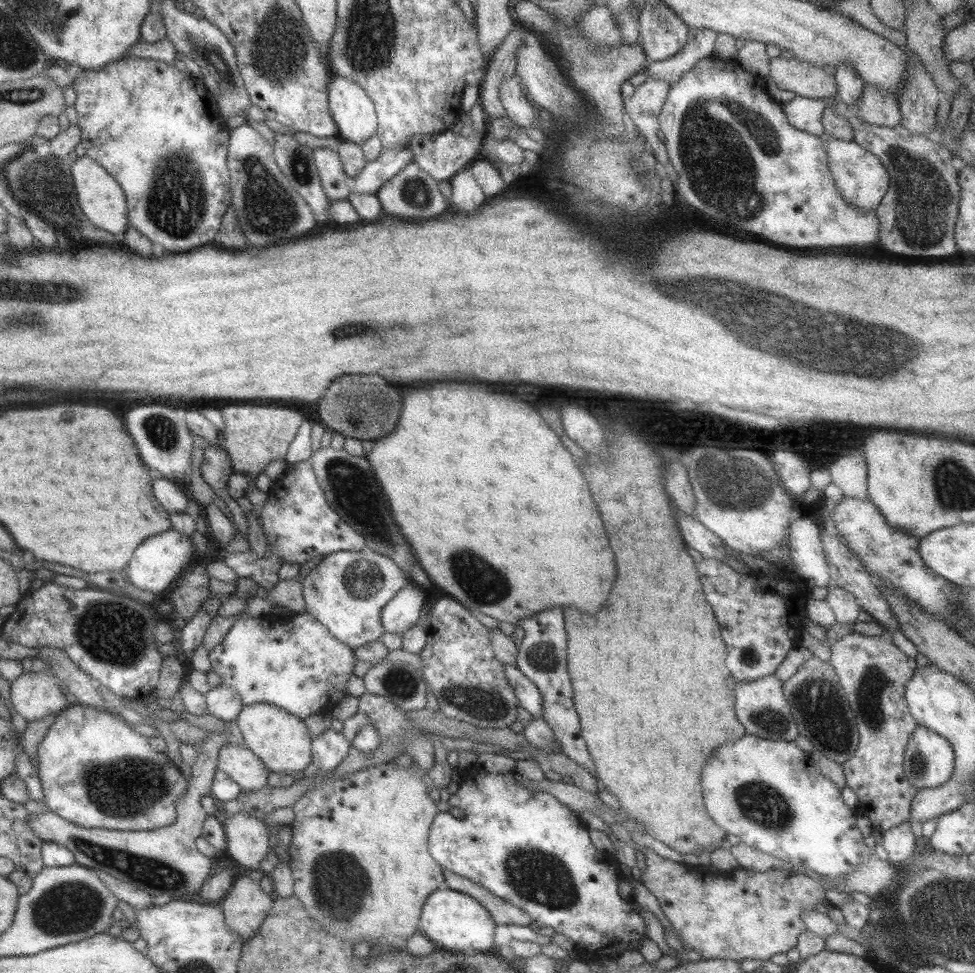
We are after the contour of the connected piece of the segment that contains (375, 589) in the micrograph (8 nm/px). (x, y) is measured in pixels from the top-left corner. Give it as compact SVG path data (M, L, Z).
M363 551L333 552L319 560L303 579L302 597L307 613L327 627L333 638L351 650L377 641L383 632L379 614L395 592L409 582L409 576L386 556Z

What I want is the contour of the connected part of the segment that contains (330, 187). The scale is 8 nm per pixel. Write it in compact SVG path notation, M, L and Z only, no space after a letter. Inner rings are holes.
M317 147L312 156L326 197L330 201L347 199L350 183L337 152L334 149Z

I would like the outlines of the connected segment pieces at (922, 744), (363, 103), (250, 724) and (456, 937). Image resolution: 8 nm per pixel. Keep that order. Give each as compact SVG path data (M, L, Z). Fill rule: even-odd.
M916 725L907 742L903 773L917 790L946 784L954 770L954 751L945 738L927 727Z
M331 74L327 104L337 128L337 137L355 144L376 134L377 117L365 90L345 76Z
M271 704L243 705L235 722L243 738L243 745L271 773L294 775L302 772L311 763L311 736L305 723L283 708Z
M450 889L435 890L427 895L421 907L417 933L432 940L438 947L449 951L490 952L494 950L493 934L495 922L489 912L472 896Z

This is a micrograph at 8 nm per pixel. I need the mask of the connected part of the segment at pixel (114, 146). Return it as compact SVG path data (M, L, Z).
M124 58L115 63L107 64L97 70L79 69L72 82L76 98L72 106L76 110L77 123L80 130L80 143L85 155L100 164L118 182L124 192L127 206L128 226L141 232L151 245L158 250L169 253L183 253L205 244L212 244L221 224L221 218L231 200L230 178L228 175L226 156L228 136L225 119L217 110L216 99L203 86L201 78L192 77L185 70L178 70L173 65L151 58Z

